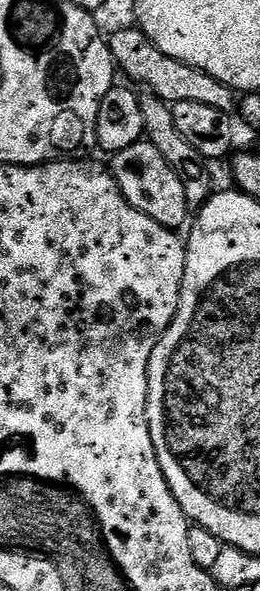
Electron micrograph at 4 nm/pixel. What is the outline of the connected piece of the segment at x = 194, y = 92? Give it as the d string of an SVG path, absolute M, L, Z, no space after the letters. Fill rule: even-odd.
M131 25L123 31L118 31L108 39L110 51L114 54L114 61L119 72L122 71L131 79L131 84L145 89L149 94L155 95L158 99L164 100L168 104L176 104L180 101L197 101L203 105L209 105L211 109L233 112L236 107L236 92L228 85L216 81L203 71L197 71L194 67L189 67L186 63L181 63L179 59L168 57L156 49L156 45L145 33L137 26ZM142 86L142 87L141 87ZM235 99L235 103L234 103Z

